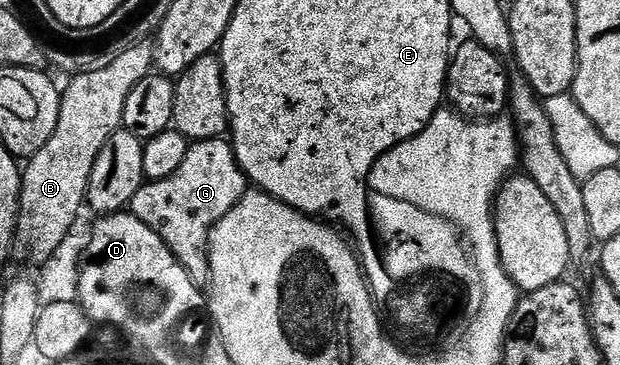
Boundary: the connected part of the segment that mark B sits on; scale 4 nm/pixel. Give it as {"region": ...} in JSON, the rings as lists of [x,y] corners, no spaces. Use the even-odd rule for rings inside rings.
{"region":[[[143,41],[126,46],[122,54],[111,60],[111,64],[72,75],[68,79],[69,87],[61,90],[55,132],[51,132],[51,140],[47,140],[47,144],[24,163],[21,176],[16,241],[37,264],[51,257],[63,243],[75,218],[82,213],[87,202],[91,168],[95,168],[103,144],[111,140],[116,130],[122,129],[125,101],[131,88],[147,77],[154,66],[152,45]]]}

